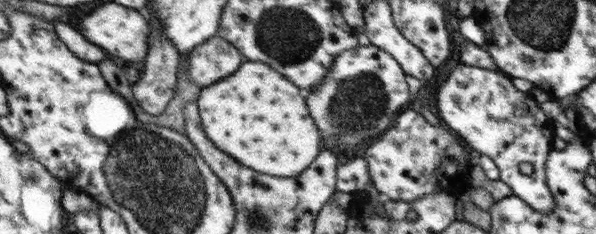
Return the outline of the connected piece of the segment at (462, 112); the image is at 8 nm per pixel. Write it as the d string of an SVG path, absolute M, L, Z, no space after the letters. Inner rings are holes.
M461 63L459 67L451 71L451 75L441 85L441 89L437 94L437 107L441 119L453 131L456 131L457 135L462 137L466 146L476 156L487 155L487 157L493 159L500 169L500 180L512 189L513 195L527 200L530 207L535 208L537 211L551 213L555 209L553 195L545 182L545 161L547 161L547 155L551 152L551 143L554 143L556 128L547 119L548 114L543 115L543 109L539 109L537 105L535 105L535 109L531 109L529 103L523 101L523 93L521 93L520 89L513 87L511 77L505 77L505 74L502 73L495 73L495 70ZM519 163L531 163L533 173L525 175L519 172Z

